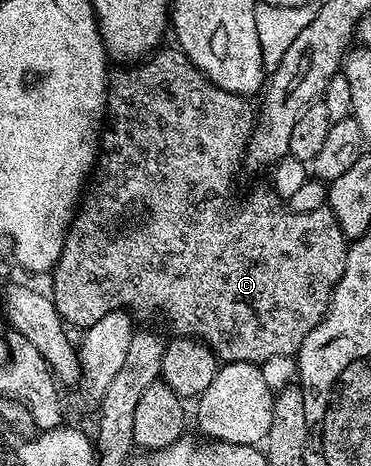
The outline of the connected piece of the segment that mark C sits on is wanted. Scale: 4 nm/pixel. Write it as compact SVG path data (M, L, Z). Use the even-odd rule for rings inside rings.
M179 48L164 49L157 49L139 64L111 71L108 79L106 121L103 123L102 133L98 139L98 153L94 159L94 169L83 191L82 201L73 217L72 225L68 228L68 235L64 237L60 259L50 271L53 278L52 302L64 322L72 328L73 326L87 328L98 320L102 320L102 316L125 308L131 311L137 319L164 314L165 320L172 325L172 330L176 333L173 335L195 336L216 353L221 363L254 362L259 364L270 360L270 356L295 355L299 351L302 340L306 340L308 333L324 319L324 315L328 312L328 304L332 300L334 288L346 268L349 239L345 238L340 222L327 208L315 210L309 214L291 212L276 214L276 205L278 205L276 192L267 185L250 191L245 196L244 203L234 207L224 218L224 201L232 194L232 181L235 180L236 173L240 170L240 162L242 166L245 161L248 141L252 135L252 129L256 127L257 111L248 103L251 101L245 95L226 92L215 86ZM132 198L137 198L148 209L144 223L134 227L133 230L124 230L121 234L107 234L104 230L110 229L131 208Z

